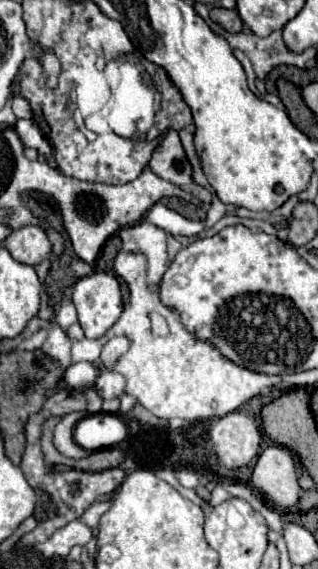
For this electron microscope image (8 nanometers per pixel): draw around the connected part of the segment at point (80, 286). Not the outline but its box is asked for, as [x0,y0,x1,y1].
[72,273,122,339]

